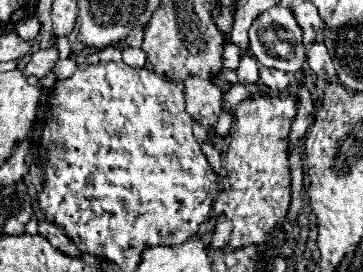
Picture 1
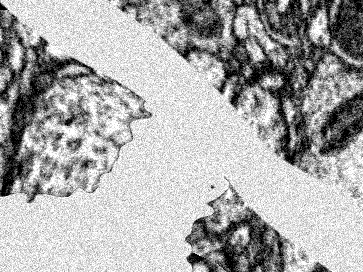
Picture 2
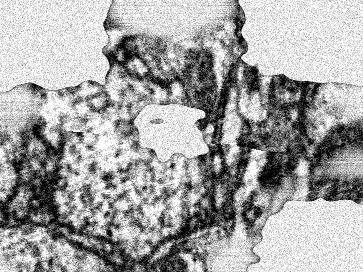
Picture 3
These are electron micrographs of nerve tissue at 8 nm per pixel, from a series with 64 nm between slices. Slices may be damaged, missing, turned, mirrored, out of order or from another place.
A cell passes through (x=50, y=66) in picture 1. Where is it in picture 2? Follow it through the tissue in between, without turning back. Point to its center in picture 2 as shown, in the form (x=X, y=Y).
(x=1, y=78)

